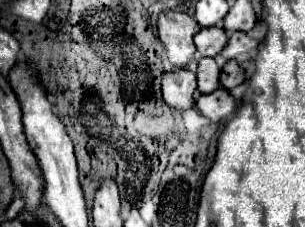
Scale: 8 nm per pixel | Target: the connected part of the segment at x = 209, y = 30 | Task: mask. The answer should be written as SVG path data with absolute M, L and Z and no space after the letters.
M204 27L194 37L194 43L204 57L216 57L228 45L228 33L222 27Z

